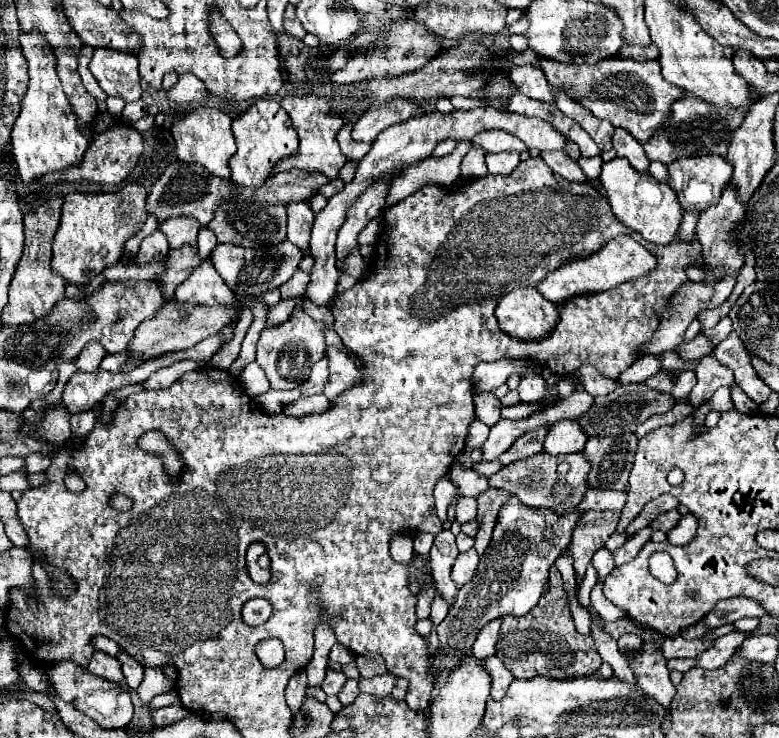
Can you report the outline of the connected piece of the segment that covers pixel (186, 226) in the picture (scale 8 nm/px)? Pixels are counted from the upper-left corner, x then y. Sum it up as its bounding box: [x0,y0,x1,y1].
[159,218,201,248]

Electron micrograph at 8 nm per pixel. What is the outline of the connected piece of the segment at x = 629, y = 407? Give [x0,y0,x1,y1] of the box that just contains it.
[577,384,677,436]

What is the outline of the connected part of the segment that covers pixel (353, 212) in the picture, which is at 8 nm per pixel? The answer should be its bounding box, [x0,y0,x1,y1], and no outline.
[337,176,391,274]

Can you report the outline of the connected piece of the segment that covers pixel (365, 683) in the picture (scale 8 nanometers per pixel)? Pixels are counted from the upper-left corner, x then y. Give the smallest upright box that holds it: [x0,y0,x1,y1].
[359,672,395,698]

